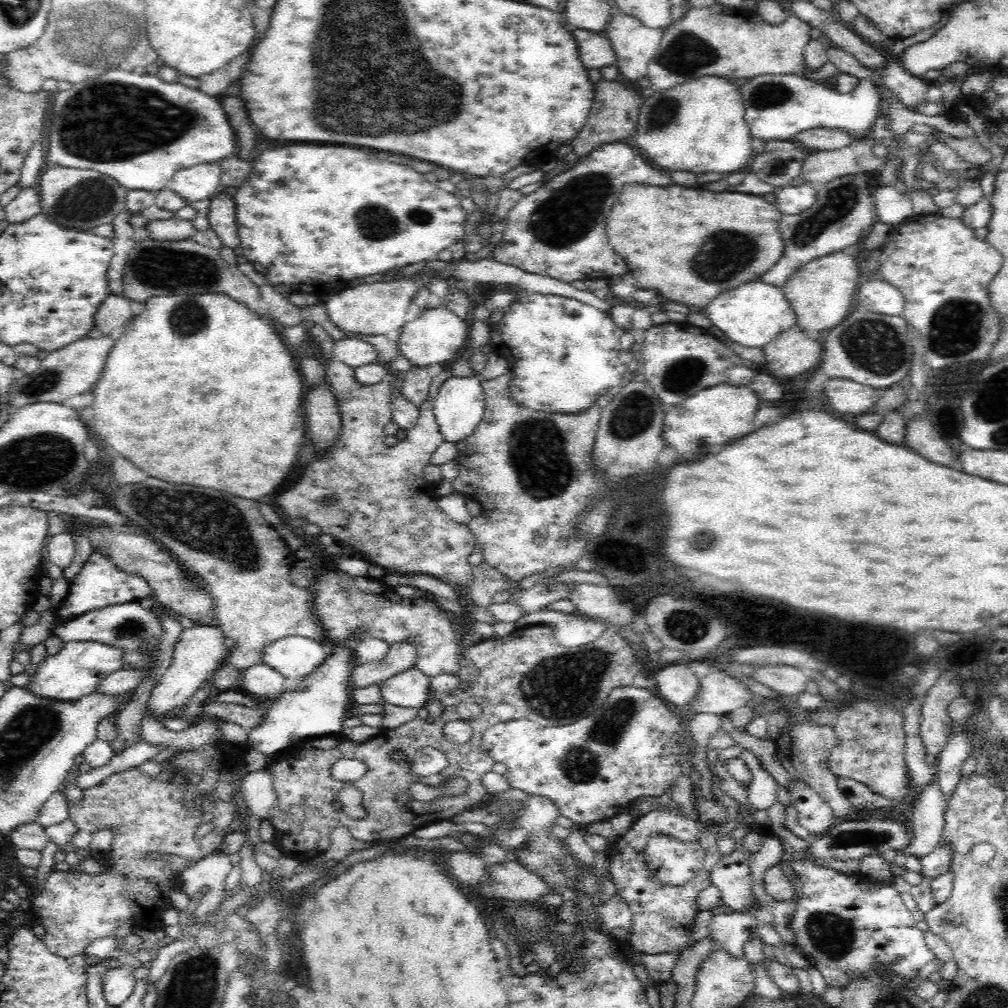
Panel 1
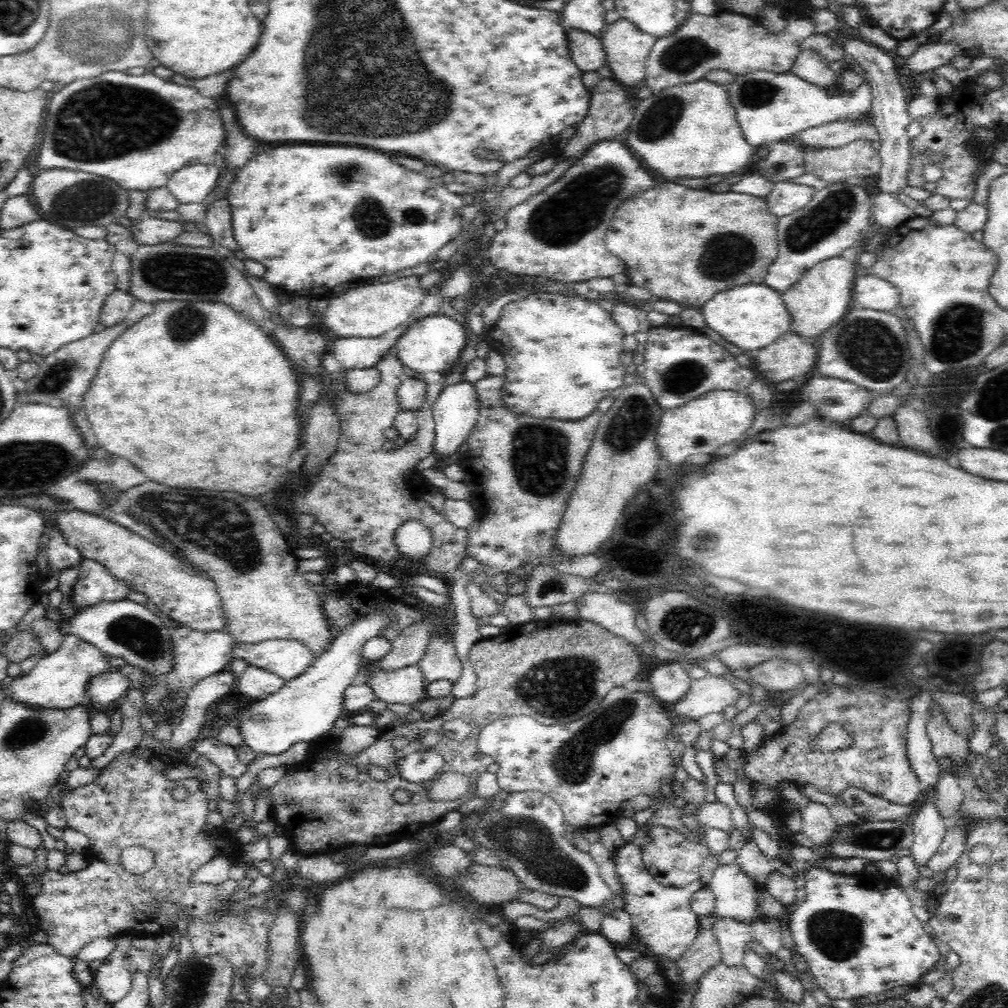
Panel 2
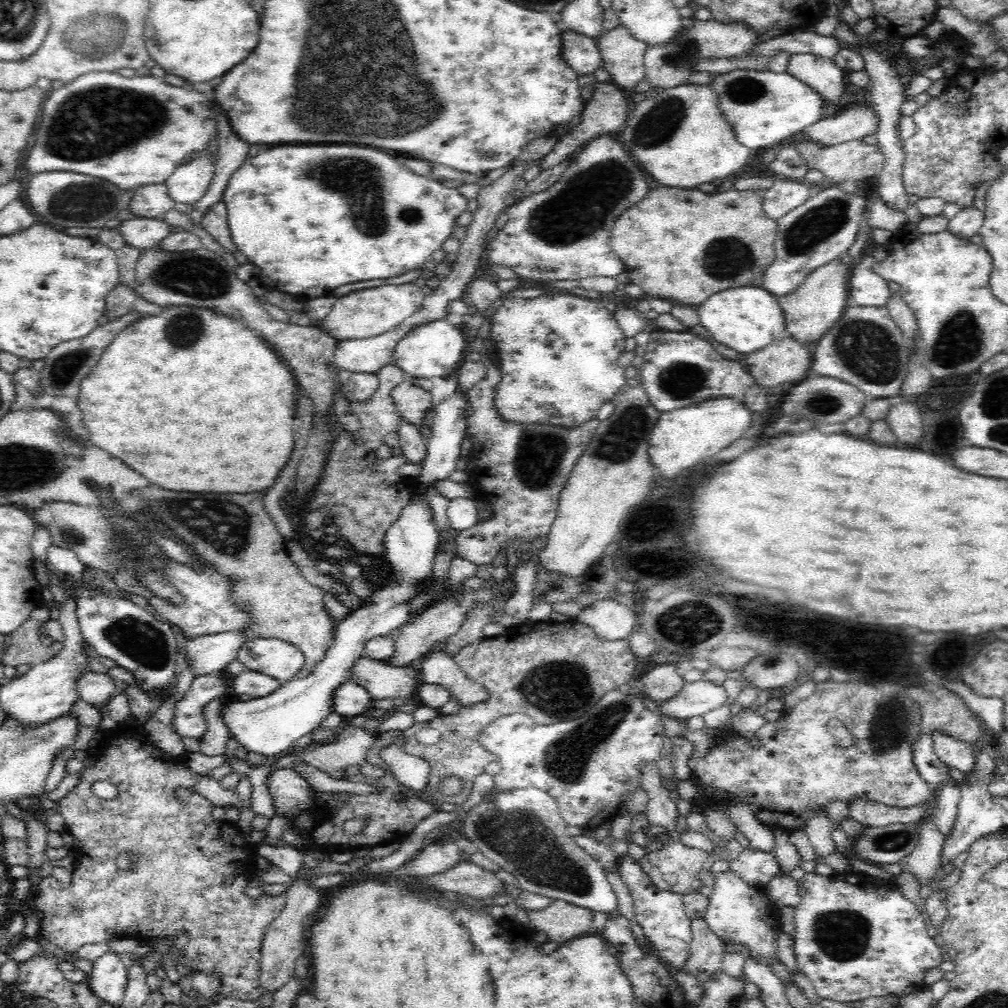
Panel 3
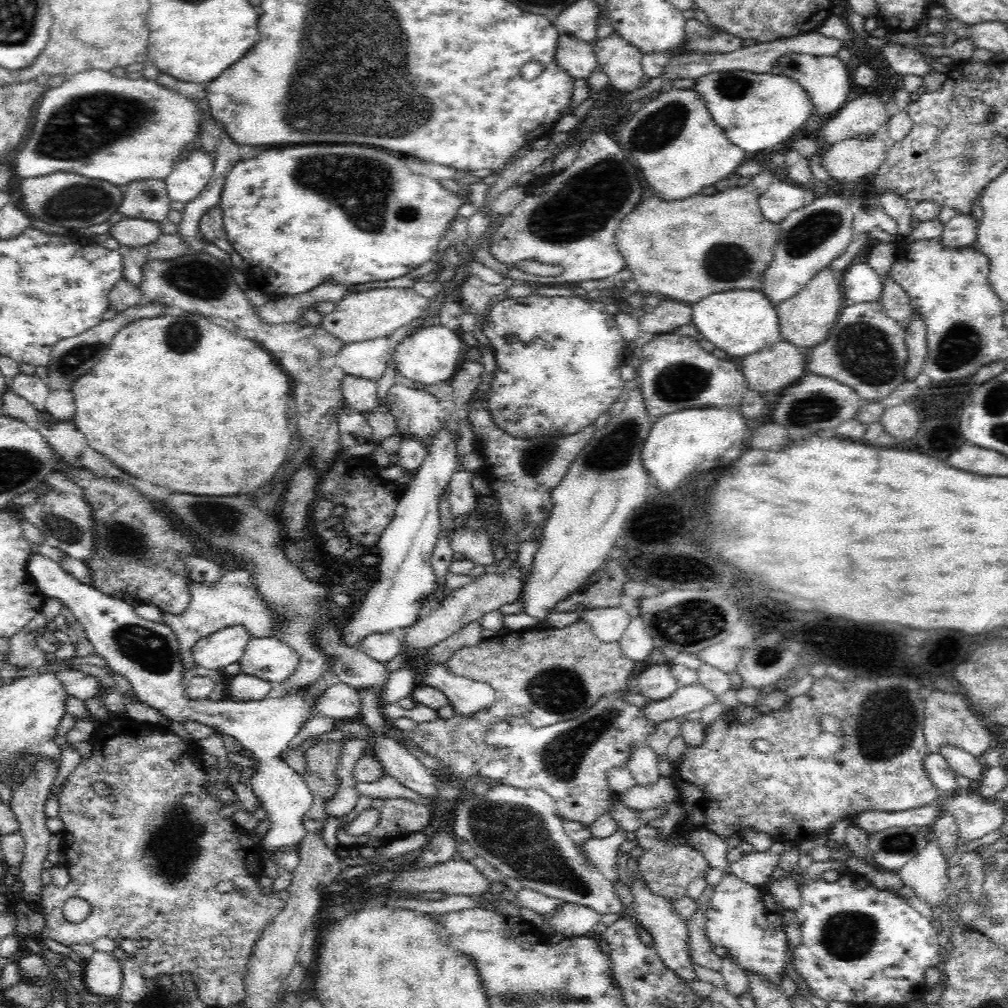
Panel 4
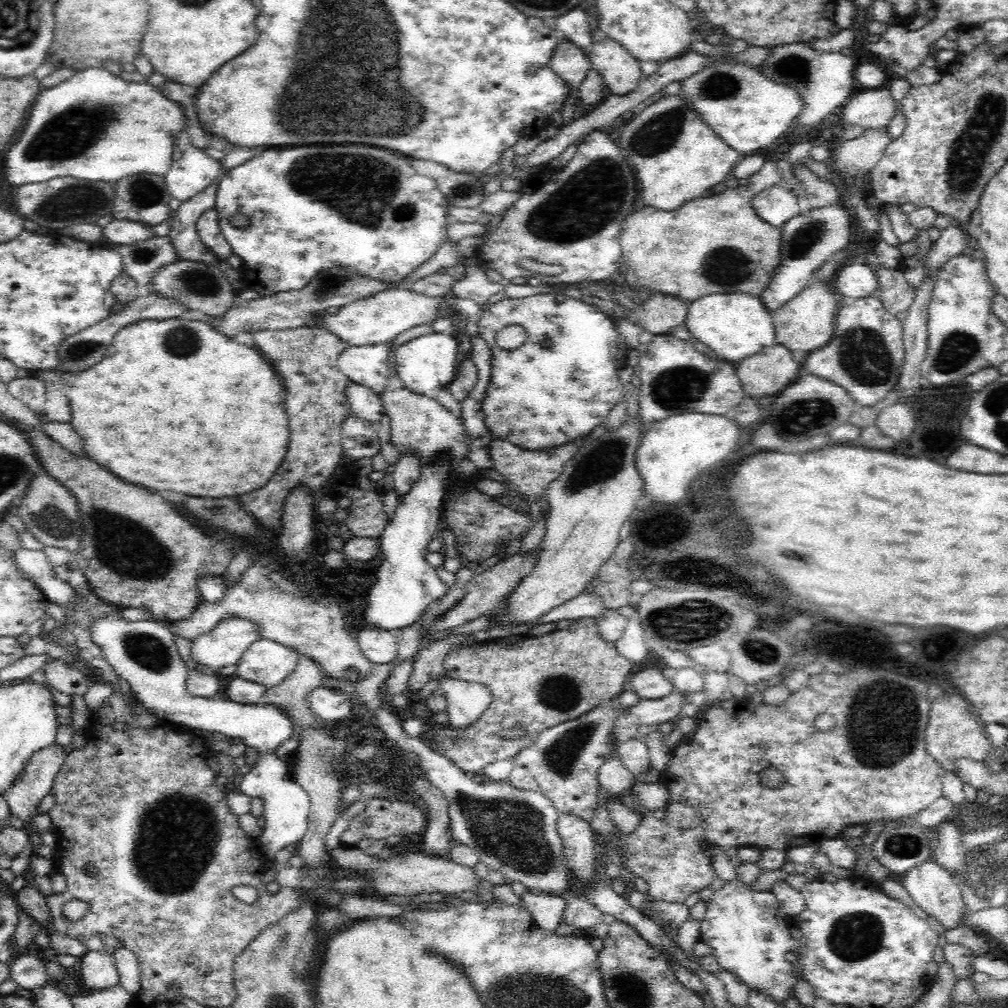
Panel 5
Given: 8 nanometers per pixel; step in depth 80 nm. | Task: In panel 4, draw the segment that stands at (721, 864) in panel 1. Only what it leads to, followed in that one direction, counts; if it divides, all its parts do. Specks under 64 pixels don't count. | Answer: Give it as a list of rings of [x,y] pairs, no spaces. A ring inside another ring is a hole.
[[[726,873],[715,886],[714,894],[707,906],[705,915],[706,933],[712,946],[724,946],[729,949],[728,955],[738,961],[746,974],[758,973],[768,976],[774,985],[780,987],[780,977],[786,970],[788,938],[782,926],[784,909],[775,901],[764,887],[748,884],[745,880]]]

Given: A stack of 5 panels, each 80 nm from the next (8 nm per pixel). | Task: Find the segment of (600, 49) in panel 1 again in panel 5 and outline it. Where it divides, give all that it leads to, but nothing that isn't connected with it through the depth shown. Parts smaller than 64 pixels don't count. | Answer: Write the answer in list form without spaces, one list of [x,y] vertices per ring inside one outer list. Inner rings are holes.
[[[566,39],[558,42],[549,65],[556,74],[566,81],[568,97],[586,78],[586,74],[591,68],[586,52]]]

